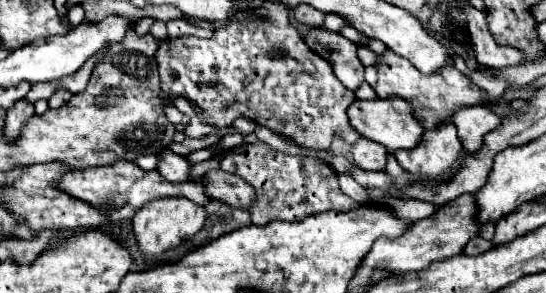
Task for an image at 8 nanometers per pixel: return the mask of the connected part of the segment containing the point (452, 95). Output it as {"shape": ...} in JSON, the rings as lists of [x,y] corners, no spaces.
{"shape":[[[385,51],[381,55],[377,55],[375,61],[375,69],[377,69],[377,83],[373,85],[375,93],[385,99],[389,95],[401,97],[407,103],[411,103],[413,115],[415,119],[425,127],[425,129],[433,129],[437,127],[441,121],[449,121],[451,111],[459,109],[459,107],[469,107],[469,105],[481,105],[481,97],[483,93],[471,83],[471,79],[467,75],[463,75],[461,71],[457,71],[455,67],[443,67],[433,75],[423,75],[421,71],[417,71],[407,59],[395,55],[393,51]]]}

